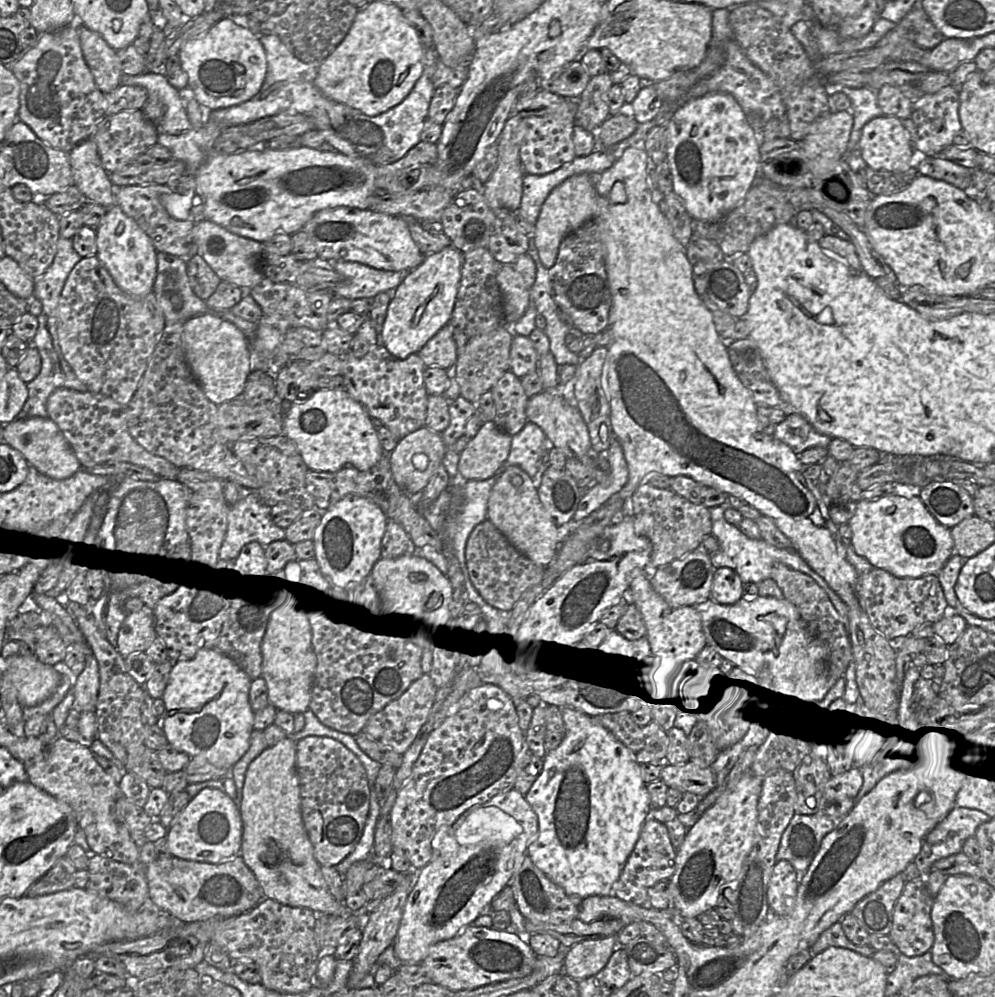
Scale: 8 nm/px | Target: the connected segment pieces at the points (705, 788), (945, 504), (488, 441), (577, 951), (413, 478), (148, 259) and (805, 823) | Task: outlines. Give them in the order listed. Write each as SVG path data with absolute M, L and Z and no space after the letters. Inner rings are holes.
M691 759L682 764L667 763L660 778L668 787L675 787L682 792L707 795L716 787L716 774L711 766L701 767Z
M949 479L928 482L918 496L930 514L949 529L974 514L972 496Z
M493 421L483 423L477 435L460 453L459 477L469 481L494 476L506 461L511 442L512 436L499 429Z
M613 936L584 940L567 950L563 973L580 981L597 974L605 967L619 944Z
M422 427L401 438L389 453L391 470L395 482L403 493L413 495L423 491L445 456L445 444L441 433Z
M117 204L108 208L100 225L96 228L97 254L115 283L133 297L144 297L153 292L157 275L157 250L149 236L136 221L126 215Z
M823 810L814 814L795 813L782 834L776 861L788 860L797 872L805 873L823 838L842 819L831 817Z

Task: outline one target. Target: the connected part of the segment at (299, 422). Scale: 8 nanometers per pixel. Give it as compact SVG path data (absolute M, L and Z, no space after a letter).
M318 389L303 403L292 404L283 421L283 434L293 441L310 470L338 472L344 468L367 471L374 467L384 450L377 430L365 408L353 399L345 389Z

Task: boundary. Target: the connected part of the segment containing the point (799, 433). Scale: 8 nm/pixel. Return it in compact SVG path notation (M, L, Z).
M799 411L775 426L774 437L796 455L811 447L827 448L831 441L830 436L817 431Z

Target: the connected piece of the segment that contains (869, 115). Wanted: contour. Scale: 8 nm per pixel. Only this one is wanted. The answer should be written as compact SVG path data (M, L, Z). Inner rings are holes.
M825 83L824 89L828 96L841 92L850 99L851 106L847 112L853 116L854 122L847 149L841 159L847 162L848 156L854 150L859 150L859 140L864 125L873 118L884 116L877 103L877 91L866 87L850 88L841 84L831 83Z

